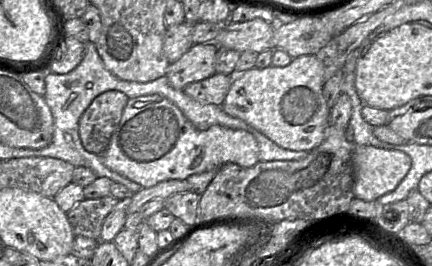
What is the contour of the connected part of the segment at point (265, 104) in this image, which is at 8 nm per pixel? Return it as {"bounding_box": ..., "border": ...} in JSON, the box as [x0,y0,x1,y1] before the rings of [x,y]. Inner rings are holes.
{"bounding_box":[222,55,331,151],"border":[[[302,55],[285,67],[254,67],[236,74],[222,108],[284,149],[311,151],[322,143],[329,125],[331,110],[323,97],[323,86],[323,68],[316,55]]]}

